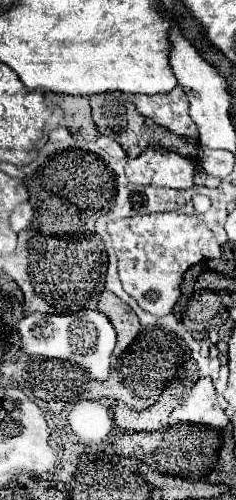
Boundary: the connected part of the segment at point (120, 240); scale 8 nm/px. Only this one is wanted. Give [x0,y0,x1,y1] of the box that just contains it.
[108,212,220,316]

